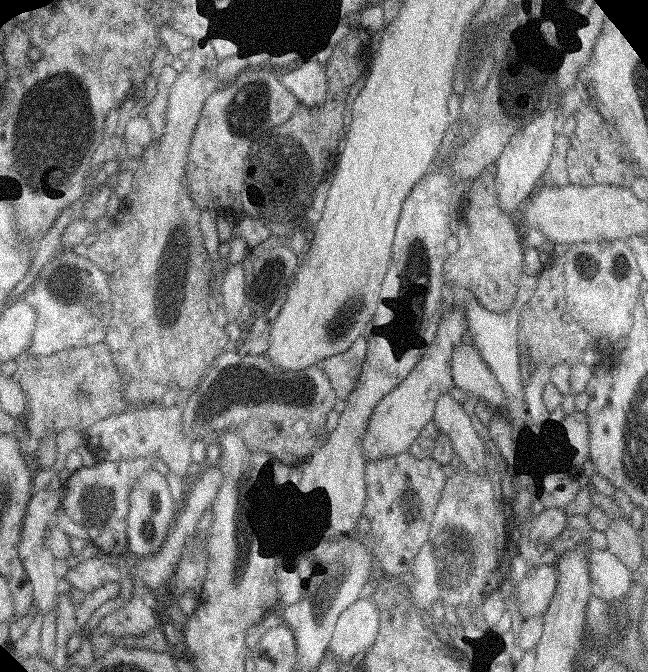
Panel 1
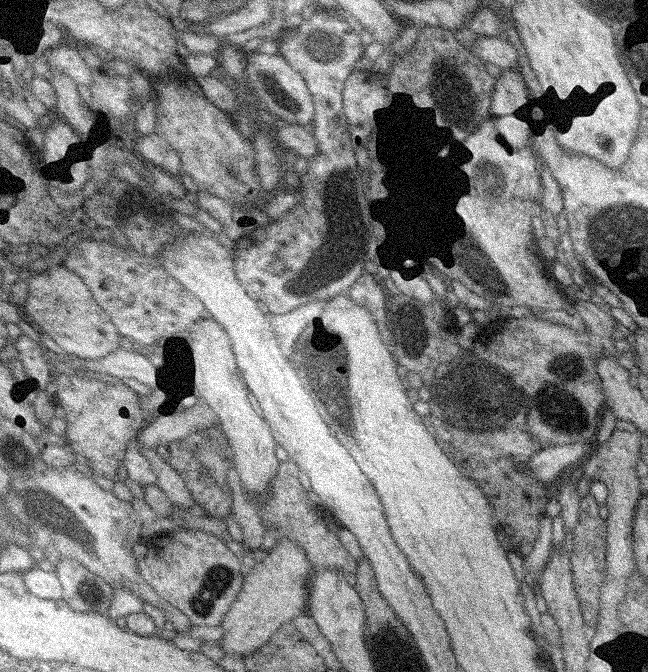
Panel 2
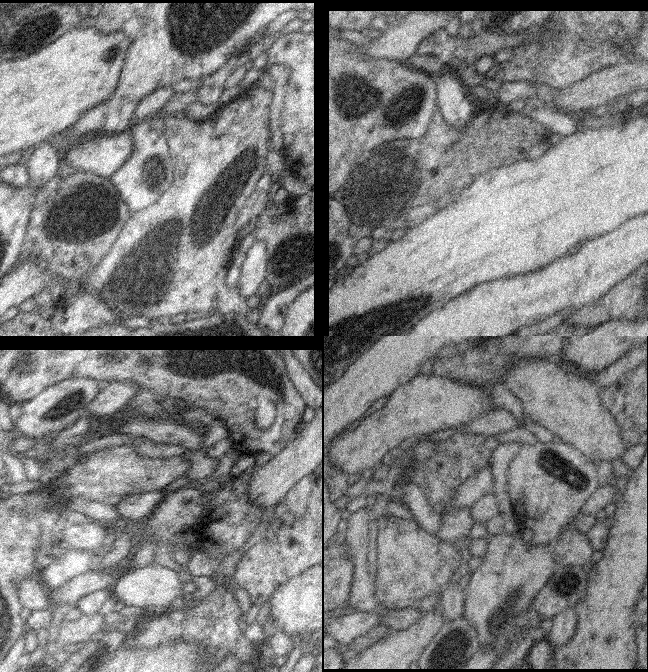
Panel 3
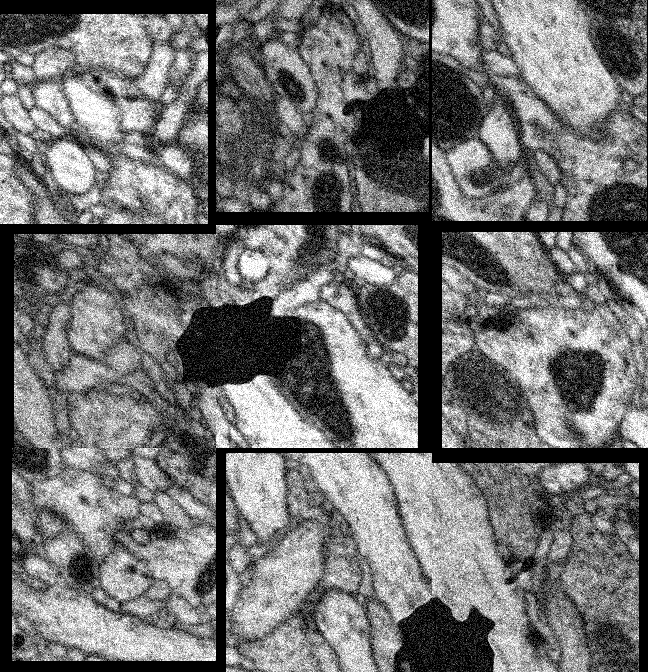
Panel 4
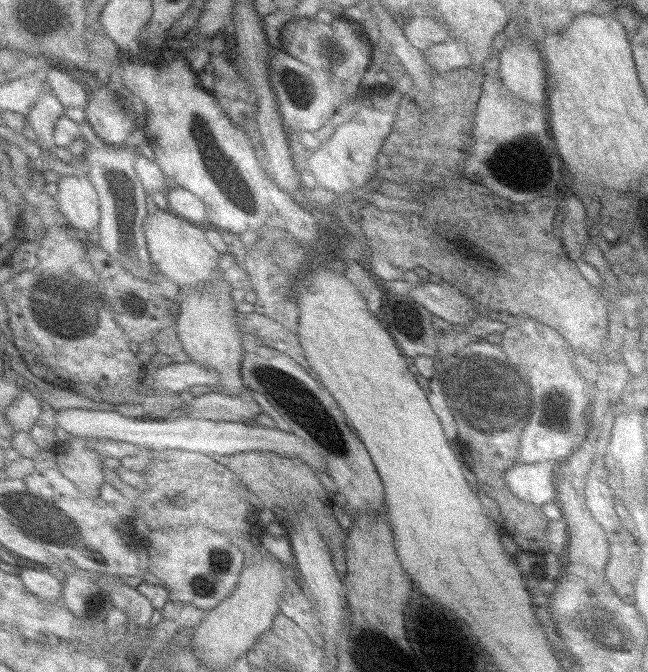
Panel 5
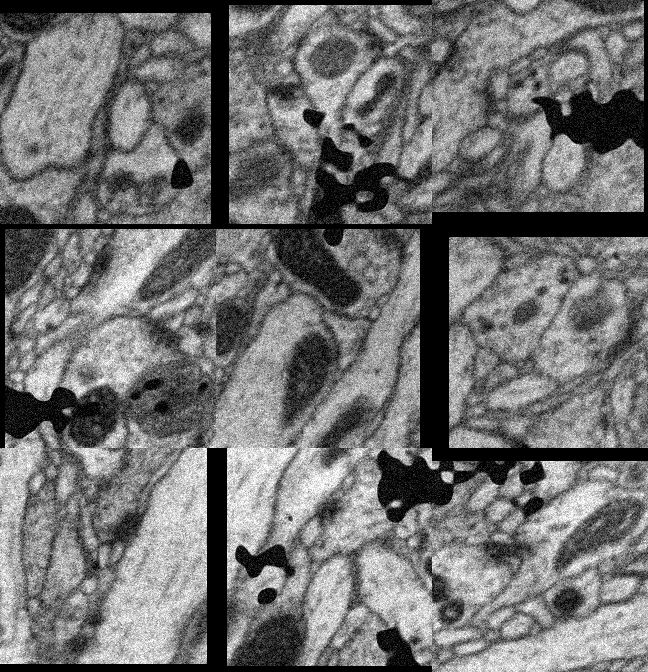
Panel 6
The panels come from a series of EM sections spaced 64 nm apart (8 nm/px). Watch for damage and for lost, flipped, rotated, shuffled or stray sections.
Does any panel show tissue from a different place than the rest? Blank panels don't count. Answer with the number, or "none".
none

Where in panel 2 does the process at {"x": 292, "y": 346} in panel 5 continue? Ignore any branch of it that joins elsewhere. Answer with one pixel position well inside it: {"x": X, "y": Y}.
{"x": 290, "y": 325}

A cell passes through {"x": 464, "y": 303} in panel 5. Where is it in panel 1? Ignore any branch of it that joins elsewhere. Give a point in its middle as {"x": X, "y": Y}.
{"x": 233, "y": 284}

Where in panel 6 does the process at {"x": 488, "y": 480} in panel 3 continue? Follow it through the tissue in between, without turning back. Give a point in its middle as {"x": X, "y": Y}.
{"x": 479, "y": 499}

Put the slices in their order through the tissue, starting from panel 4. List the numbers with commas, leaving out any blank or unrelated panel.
4, 3, 2, 6, 1, 5

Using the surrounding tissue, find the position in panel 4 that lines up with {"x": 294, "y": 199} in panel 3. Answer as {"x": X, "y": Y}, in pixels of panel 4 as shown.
{"x": 466, "y": 321}

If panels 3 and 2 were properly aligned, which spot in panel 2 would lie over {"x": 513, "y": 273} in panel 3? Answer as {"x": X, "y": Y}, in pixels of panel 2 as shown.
{"x": 391, "y": 520}

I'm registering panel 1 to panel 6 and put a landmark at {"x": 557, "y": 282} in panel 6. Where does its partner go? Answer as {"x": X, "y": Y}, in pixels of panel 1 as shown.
{"x": 410, "y": 549}

